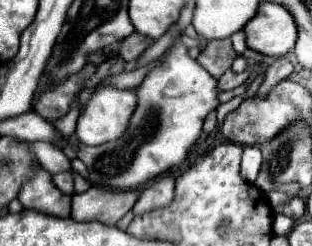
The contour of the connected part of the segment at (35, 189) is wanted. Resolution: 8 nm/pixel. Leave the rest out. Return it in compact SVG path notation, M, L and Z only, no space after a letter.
M37 169L35 177L23 185L19 193L19 201L23 203L25 209L35 209L39 213L59 217L59 219L69 217L71 211L69 195L61 193L53 185L51 173L47 173L45 169Z

